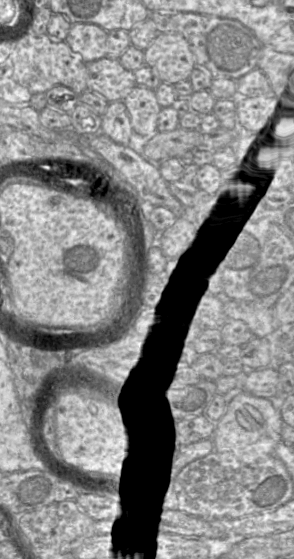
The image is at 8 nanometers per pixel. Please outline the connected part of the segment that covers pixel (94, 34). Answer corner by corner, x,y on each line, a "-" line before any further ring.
91,23
72,24
65,42
85,63
106,57
108,31

